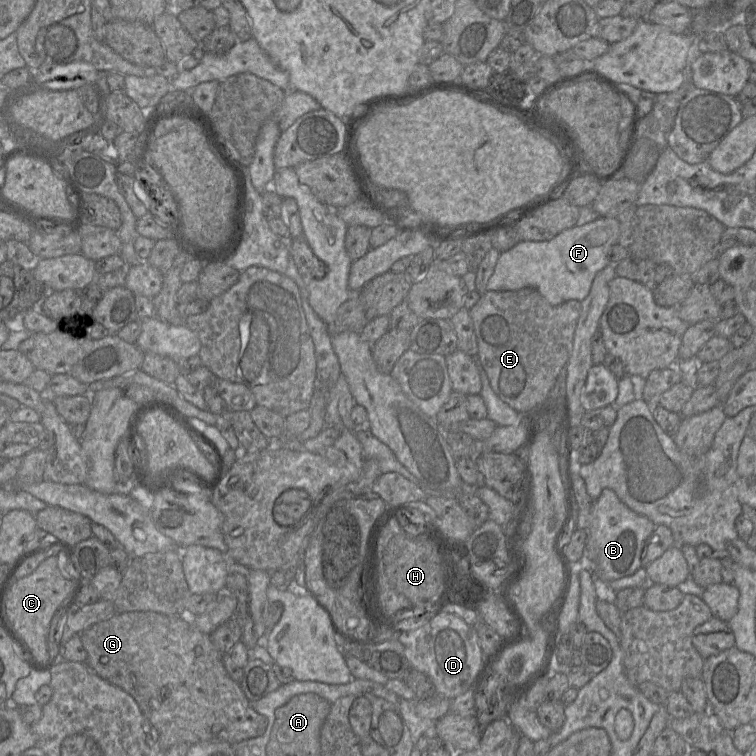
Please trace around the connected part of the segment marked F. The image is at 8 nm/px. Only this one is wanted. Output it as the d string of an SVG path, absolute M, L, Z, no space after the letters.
M599 217L582 226L567 228L547 241L522 240L501 252L486 289L514 291L535 288L552 306L569 300L583 301L589 294L596 274L610 264L609 252L618 243L619 221L615 217Z

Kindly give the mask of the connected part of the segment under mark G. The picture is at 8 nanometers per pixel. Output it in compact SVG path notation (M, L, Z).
M153 611L115 613L80 634L87 652L86 664L105 681L130 694L146 718L157 730L161 751L177 743L228 742L235 745L259 737L267 727L267 718L256 712L223 664L223 654L213 645L210 634L197 630L186 615L166 615Z

